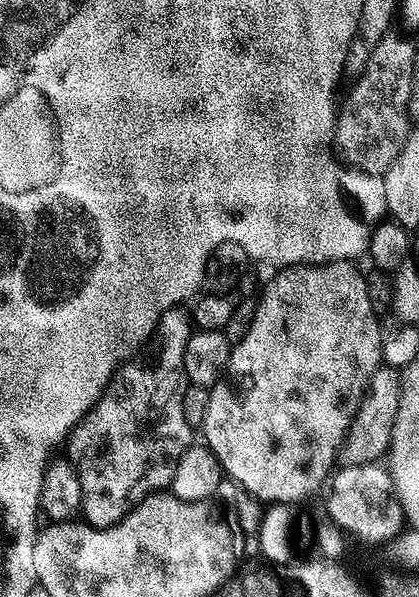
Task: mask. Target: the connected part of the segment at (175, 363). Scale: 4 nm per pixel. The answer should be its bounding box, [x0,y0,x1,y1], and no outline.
[67,306,195,528]

